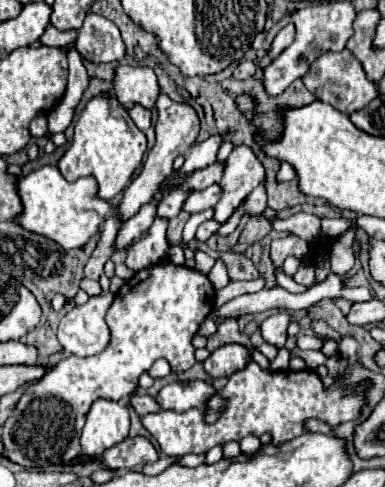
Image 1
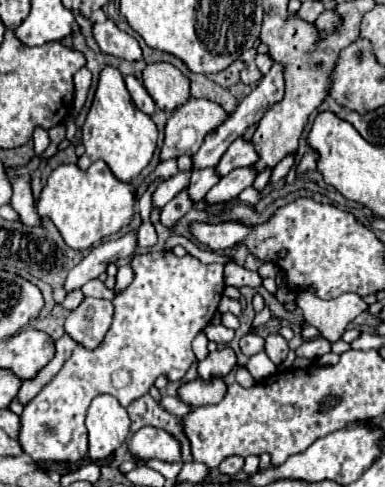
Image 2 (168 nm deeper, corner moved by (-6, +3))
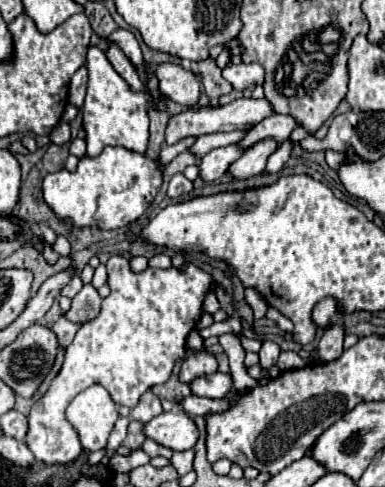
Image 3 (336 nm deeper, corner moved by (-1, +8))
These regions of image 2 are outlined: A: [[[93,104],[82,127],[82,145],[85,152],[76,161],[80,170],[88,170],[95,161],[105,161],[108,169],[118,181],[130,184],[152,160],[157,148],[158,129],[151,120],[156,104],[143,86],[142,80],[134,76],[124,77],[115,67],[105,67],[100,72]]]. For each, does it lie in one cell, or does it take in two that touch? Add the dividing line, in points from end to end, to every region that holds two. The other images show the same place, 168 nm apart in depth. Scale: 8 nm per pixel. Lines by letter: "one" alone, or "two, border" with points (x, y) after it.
A: two, border (124, 77), (124, 84), (132, 102), (137, 108), (150, 116)

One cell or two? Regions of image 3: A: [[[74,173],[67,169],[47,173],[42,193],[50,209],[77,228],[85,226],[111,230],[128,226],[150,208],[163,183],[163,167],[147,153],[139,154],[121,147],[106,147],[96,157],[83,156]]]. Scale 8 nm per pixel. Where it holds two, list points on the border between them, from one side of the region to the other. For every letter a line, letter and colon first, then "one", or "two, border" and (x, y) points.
A: one

